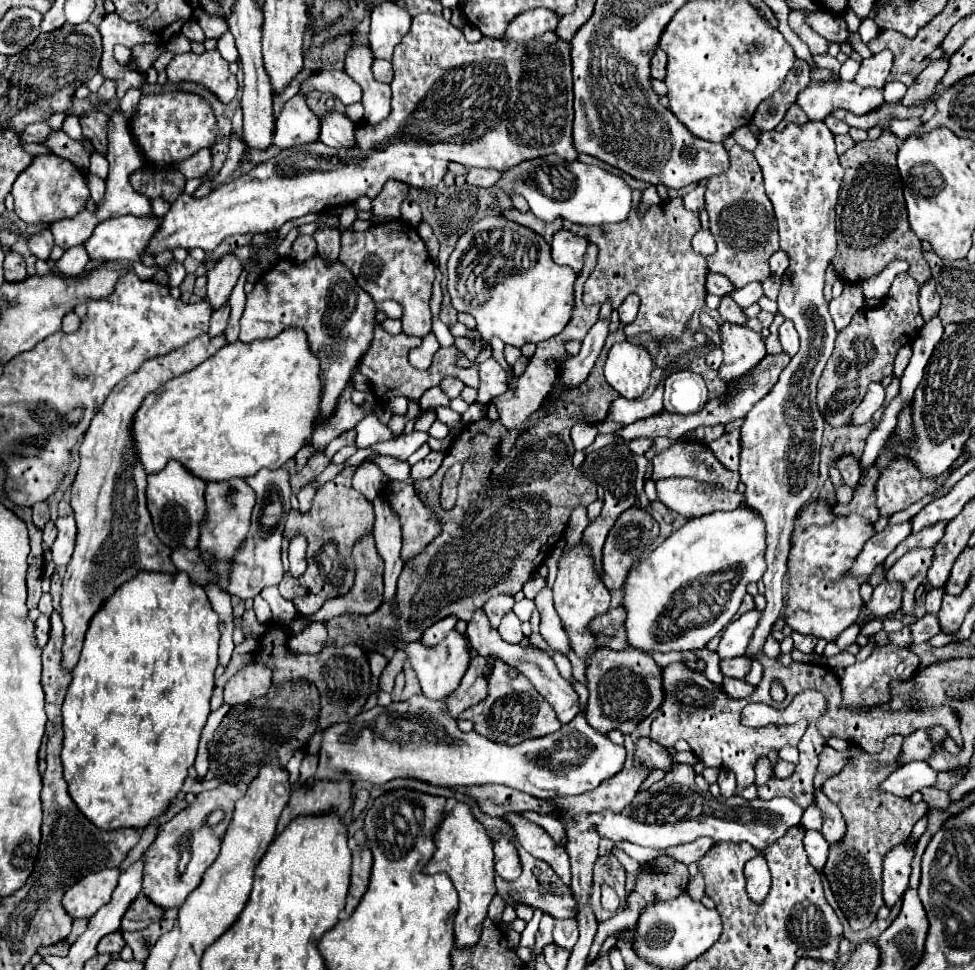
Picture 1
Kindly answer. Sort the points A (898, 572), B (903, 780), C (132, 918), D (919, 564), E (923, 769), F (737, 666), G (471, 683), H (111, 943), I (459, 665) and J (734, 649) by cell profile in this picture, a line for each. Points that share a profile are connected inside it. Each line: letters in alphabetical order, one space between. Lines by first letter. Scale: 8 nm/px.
A D
B E
C
F
G
H
I
J

